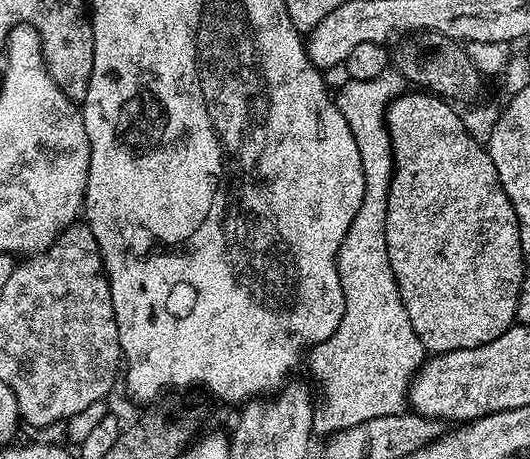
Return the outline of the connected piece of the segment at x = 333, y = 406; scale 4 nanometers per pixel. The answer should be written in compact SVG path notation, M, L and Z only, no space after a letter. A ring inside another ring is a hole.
M393 68L376 76L376 80L346 80L336 90L338 110L344 120L348 120L352 140L356 140L356 148L360 148L360 160L364 164L364 200L360 200L360 212L356 212L356 220L352 220L348 236L344 236L344 244L340 244L338 253L338 275L340 288L344 292L344 316L340 320L340 328L336 328L328 340L311 346L308 351L310 374L322 385L322 402L320 398L320 409L314 419L314 432L318 436L356 428L380 416L403 413L408 406L410 381L416 377L428 357L424 344L412 328L412 320L408 320L408 312L404 308L404 300L398 291L398 281L388 256L386 239L388 192L394 175L394 153L386 127L386 109L403 90L404 79Z

